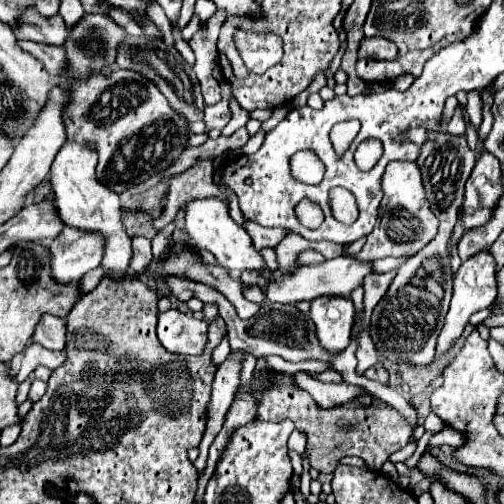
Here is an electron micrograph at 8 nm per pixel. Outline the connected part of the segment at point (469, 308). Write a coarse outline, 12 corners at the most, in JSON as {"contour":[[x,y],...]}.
{"contour":[[484,250],[462,262],[436,356],[468,318],[496,300],[496,266]]}

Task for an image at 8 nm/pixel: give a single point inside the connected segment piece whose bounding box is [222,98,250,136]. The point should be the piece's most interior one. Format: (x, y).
(239, 116)

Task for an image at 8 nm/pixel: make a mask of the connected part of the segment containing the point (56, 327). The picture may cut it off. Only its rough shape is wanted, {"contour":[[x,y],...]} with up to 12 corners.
{"contour":[[44,314],[30,342],[50,350],[66,344],[66,322]]}

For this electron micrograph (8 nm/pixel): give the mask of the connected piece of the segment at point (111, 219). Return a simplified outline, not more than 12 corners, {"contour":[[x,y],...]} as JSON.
{"contour":[[64,142],[48,180],[66,226],[106,238],[106,276],[126,274],[120,198],[96,178],[96,144]]}

